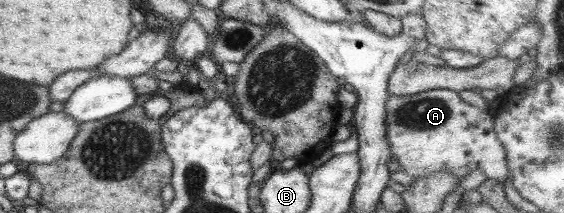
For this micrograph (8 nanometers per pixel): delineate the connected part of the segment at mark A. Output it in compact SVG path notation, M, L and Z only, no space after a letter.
M447 89L426 90L411 96L390 95L386 102L387 138L392 156L400 162L401 171L414 178L439 171L451 171L457 178L464 178L476 168L481 168L488 179L505 181L508 177L506 150L494 131L494 119L490 113L467 104L459 93Z

